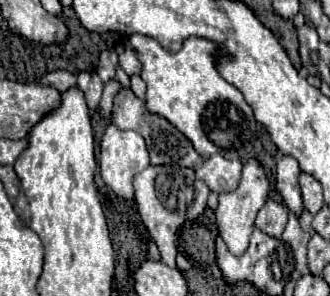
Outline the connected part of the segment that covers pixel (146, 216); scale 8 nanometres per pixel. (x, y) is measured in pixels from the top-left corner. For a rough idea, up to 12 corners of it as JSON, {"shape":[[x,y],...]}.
{"shape":[[147,166],[133,180],[161,262],[177,268],[175,238],[195,200],[195,172]]}

